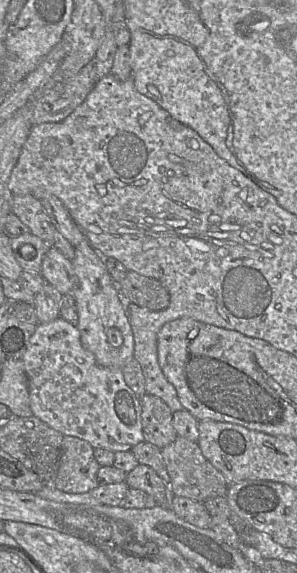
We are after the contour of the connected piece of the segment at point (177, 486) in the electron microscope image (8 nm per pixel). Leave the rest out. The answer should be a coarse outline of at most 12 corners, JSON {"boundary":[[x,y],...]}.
{"boundary":[[177,436],[161,451],[175,496],[226,495],[224,476],[198,442]]}

